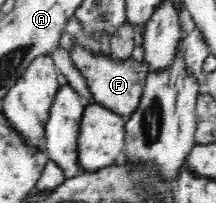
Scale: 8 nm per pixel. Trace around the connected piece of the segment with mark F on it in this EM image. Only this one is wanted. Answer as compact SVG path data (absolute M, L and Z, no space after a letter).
M82 39L71 46L69 57L73 67L81 73L81 77L87 83L87 89L93 95L93 101L96 104L111 109L113 112L128 115L139 105L139 98L142 94L144 77L148 72L149 64L147 60L135 61L133 57L115 58L108 48L100 49Z

